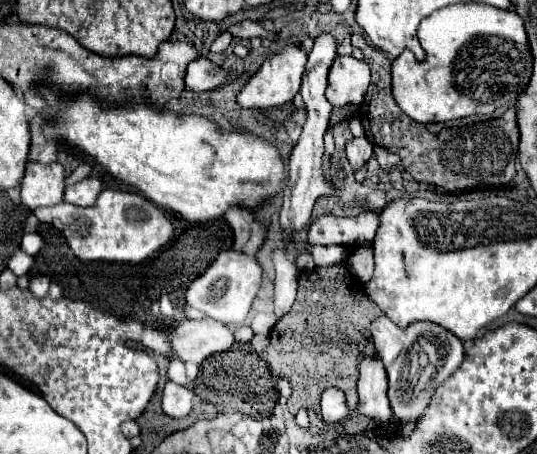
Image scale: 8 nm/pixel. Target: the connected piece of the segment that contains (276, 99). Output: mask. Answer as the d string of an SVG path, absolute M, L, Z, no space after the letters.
M287 45L279 53L273 53L273 55L269 55L265 59L261 69L247 81L247 85L239 93L237 101L247 109L251 109L251 107L259 107L259 109L279 107L279 105L283 105L287 101L293 101L293 97L299 93L301 77L305 73L305 65L307 65L305 49L301 49L299 45Z

